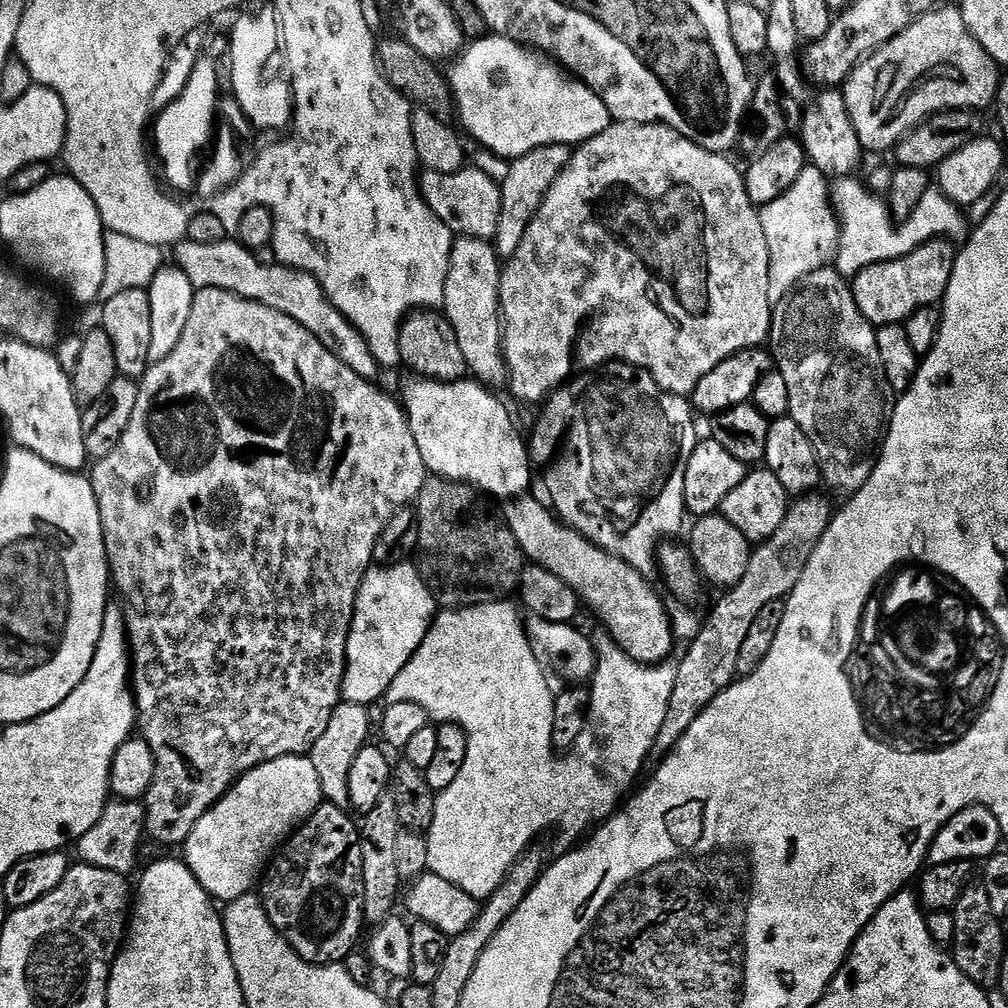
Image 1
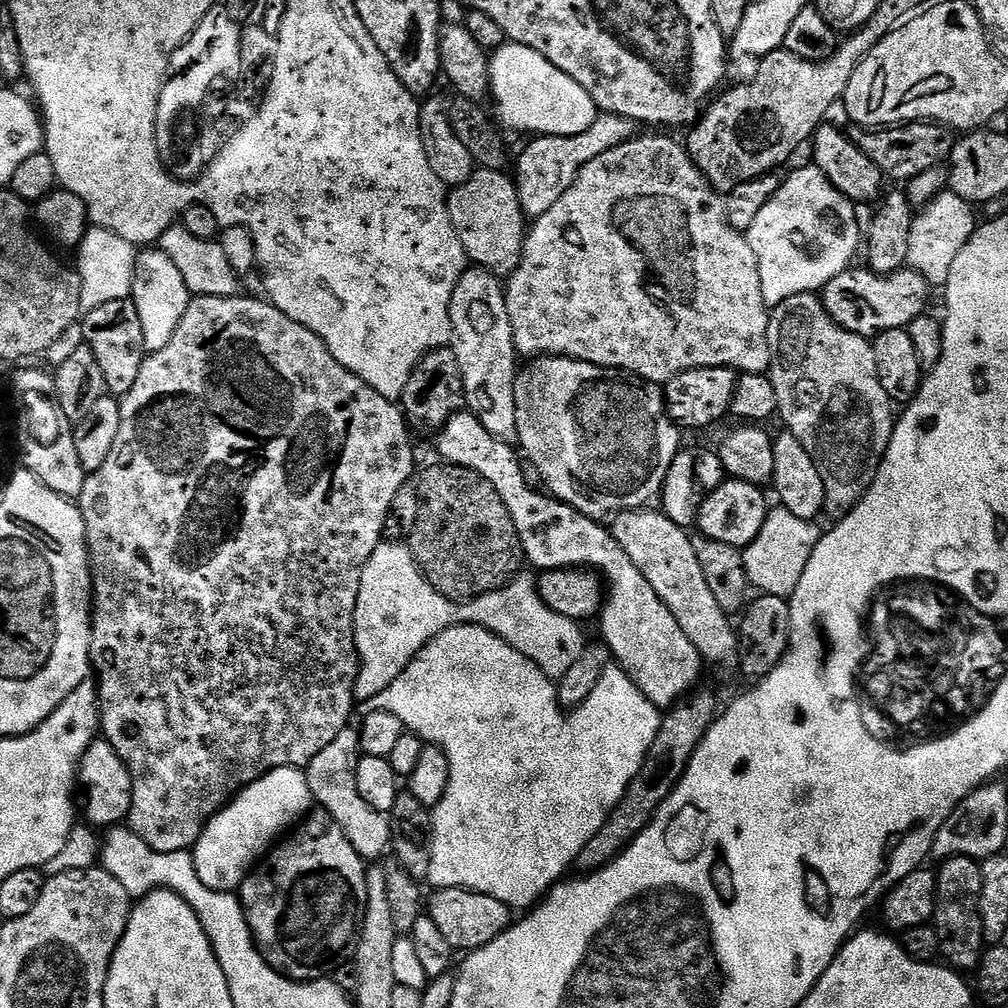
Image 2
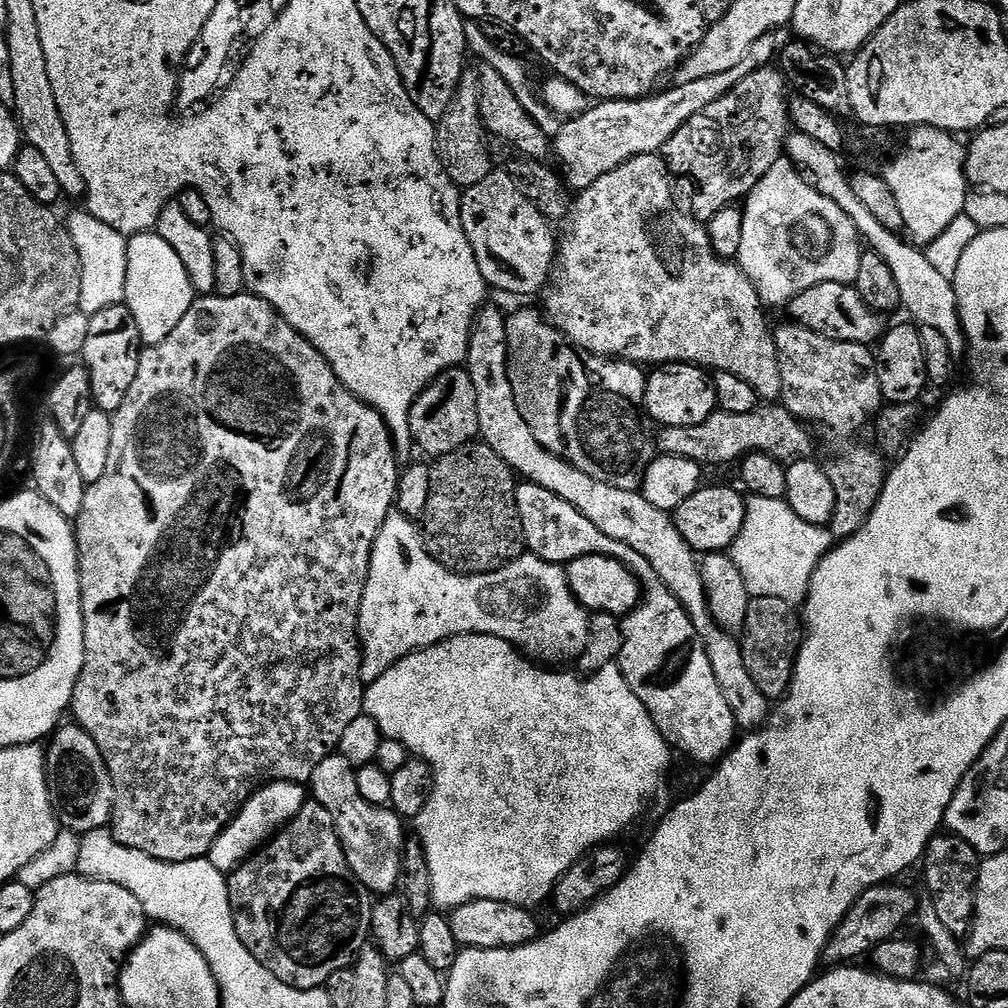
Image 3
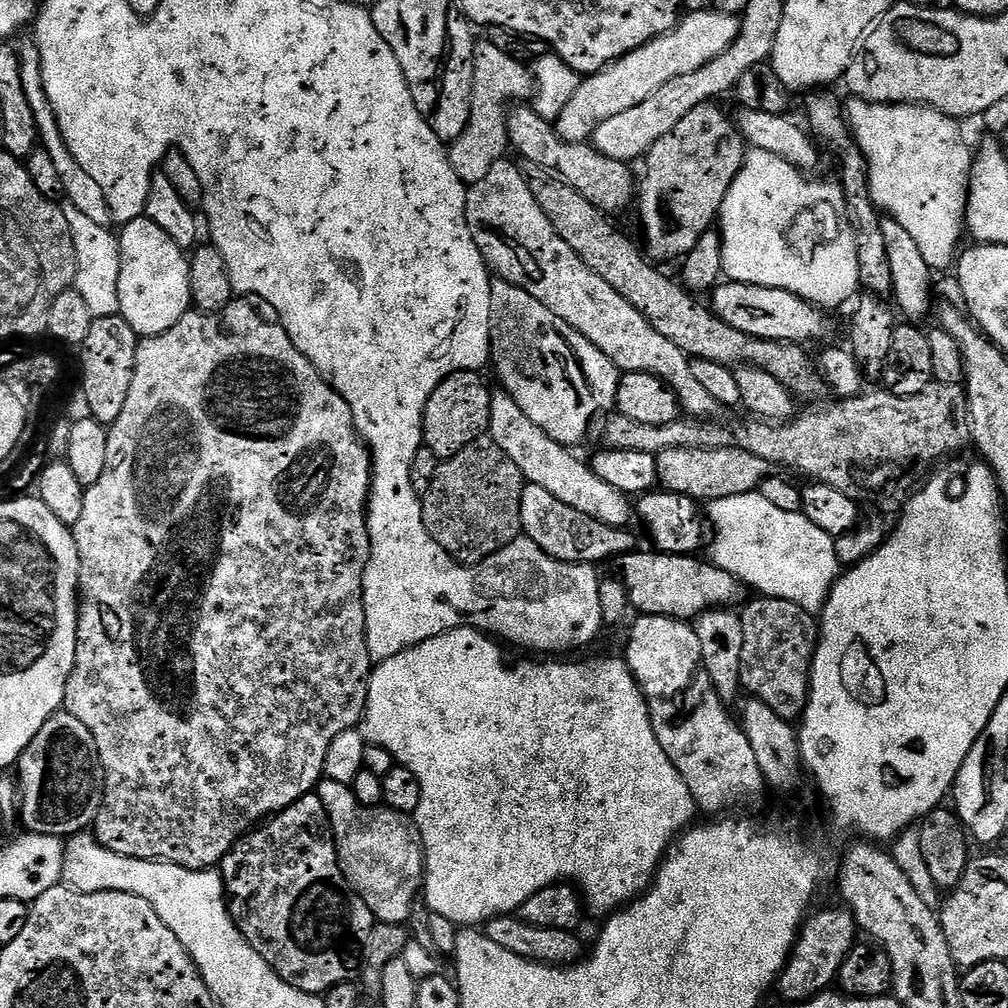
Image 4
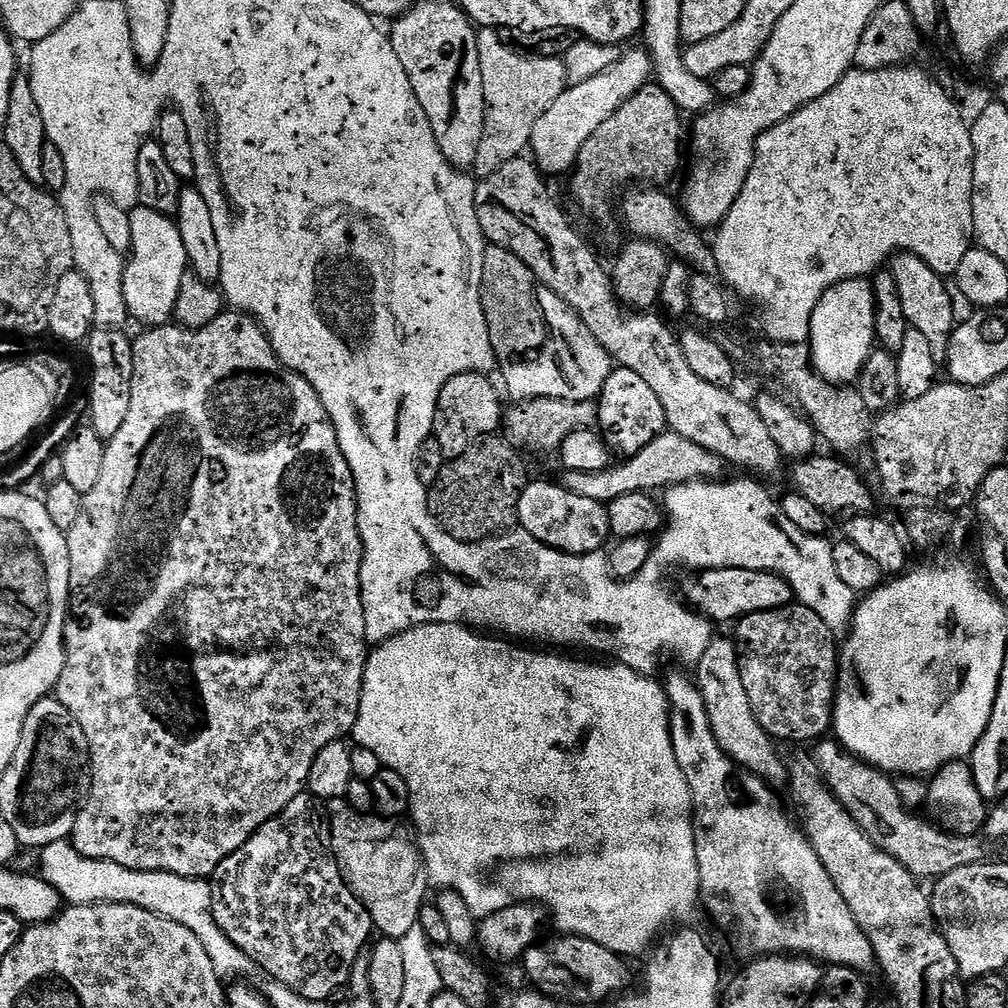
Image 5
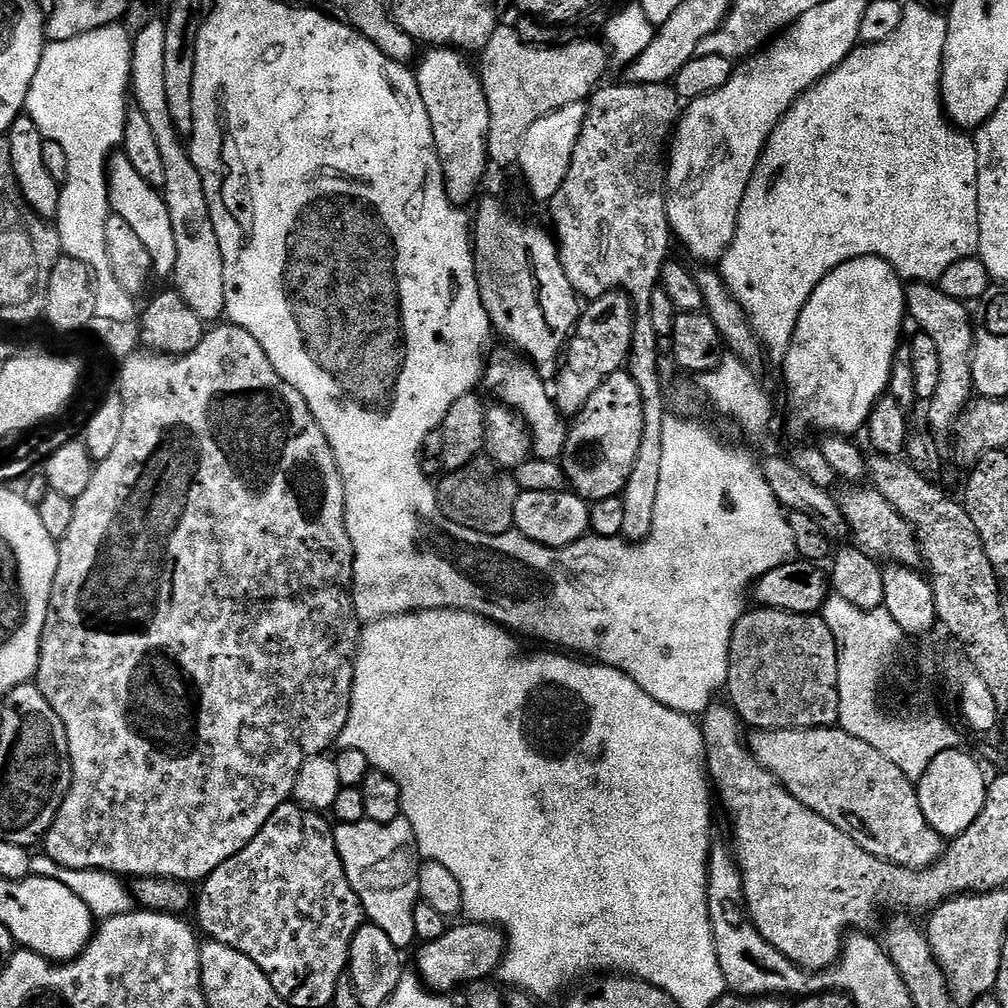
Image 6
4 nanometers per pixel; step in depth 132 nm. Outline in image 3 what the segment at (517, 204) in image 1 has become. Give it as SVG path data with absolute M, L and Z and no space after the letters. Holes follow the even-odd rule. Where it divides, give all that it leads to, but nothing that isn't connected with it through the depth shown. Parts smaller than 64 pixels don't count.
M777 30L758 38L754 46L750 46L746 58L738 62L731 70L722 74L713 74L711 78L698 78L698 82L686 82L672 86L669 92L663 90L645 96L642 100L605 100L585 107L578 116L565 119L560 126L560 133L554 137L554 156L560 159L562 179L573 193L585 192L602 174L610 174L610 170L618 170L622 162L630 162L630 158L650 156L659 153L670 142L670 138L694 114L706 110L710 102L718 102L742 78L754 74L759 68L767 68L779 57L787 47L790 36L787 31Z

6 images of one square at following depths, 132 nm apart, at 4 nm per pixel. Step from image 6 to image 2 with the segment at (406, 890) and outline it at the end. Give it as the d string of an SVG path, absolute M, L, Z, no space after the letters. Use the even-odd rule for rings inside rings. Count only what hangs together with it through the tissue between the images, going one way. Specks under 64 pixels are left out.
M349 726L338 734L338 738L334 738L334 742L330 742L330 746L326 746L326 750L322 750L322 754L318 754L318 758L308 763L306 775L313 801L328 812L338 826L342 826L346 838L350 838L350 846L358 850L363 860L376 862L392 847L391 826L389 817L372 809L358 792L355 774L361 757L360 733L355 727Z

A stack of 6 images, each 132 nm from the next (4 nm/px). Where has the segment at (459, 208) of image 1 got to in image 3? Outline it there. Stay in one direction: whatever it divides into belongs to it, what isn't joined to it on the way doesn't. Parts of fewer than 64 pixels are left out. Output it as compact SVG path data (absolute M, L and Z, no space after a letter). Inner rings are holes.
M494 170L482 182L463 189L460 197L462 206L462 226L470 246L474 250L474 258L478 258L478 270L482 270L482 278L489 289L509 292L512 296L532 296L543 293L549 287L550 277L558 264L558 240L552 237L553 225L545 220L539 210L526 198L526 194L504 172Z

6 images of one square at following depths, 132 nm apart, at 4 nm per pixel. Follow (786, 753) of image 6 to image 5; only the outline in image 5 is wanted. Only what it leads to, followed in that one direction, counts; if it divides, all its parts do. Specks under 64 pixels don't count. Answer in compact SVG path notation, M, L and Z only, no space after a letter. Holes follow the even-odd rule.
M824 738L815 745L819 775L826 781L828 791L848 812L850 818L890 858L897 860L914 877L939 878L958 870L958 866L979 864L985 859L989 845L979 835L958 836L941 830L935 823L919 820L898 794L896 784L879 769L844 751L832 738Z

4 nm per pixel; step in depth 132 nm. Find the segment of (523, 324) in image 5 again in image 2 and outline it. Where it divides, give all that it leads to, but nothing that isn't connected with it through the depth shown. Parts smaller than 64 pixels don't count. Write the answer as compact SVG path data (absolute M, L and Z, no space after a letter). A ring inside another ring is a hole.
M542 356L533 359L531 362L519 369L514 382L514 406L516 407L516 440L524 447L524 452L528 455L527 463L536 467L538 475L544 479L543 487L555 499L561 500L564 504L569 504L574 510L578 510L584 516L593 518L603 517L603 512L619 514L625 510L644 510L649 507L651 500L661 499L666 474L670 474L670 466L676 455L682 451L680 444L681 429L673 424L666 409L666 396L663 387L652 384L648 380L643 380L632 373L626 373L614 368L599 368L590 362L572 360L569 356Z

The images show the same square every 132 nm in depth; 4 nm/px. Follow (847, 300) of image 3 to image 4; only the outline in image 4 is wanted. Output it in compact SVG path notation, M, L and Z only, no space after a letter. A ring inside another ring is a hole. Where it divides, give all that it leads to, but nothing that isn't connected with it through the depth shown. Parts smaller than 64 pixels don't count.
M728 280L712 289L710 299L710 307L719 320L754 338L787 340L790 344L804 346L807 340L820 340L828 332L828 320L824 317L827 315L817 305L798 298L798 294L790 294L790 290Z

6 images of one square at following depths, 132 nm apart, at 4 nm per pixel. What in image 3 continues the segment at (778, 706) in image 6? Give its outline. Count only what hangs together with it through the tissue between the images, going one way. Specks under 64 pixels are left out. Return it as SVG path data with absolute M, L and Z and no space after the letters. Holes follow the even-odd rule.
M752 597L746 610L740 649L746 658L746 670L750 670L750 678L754 678L758 690L766 694L768 701L779 702L788 695L804 634L801 613L793 605L787 604L782 598Z

